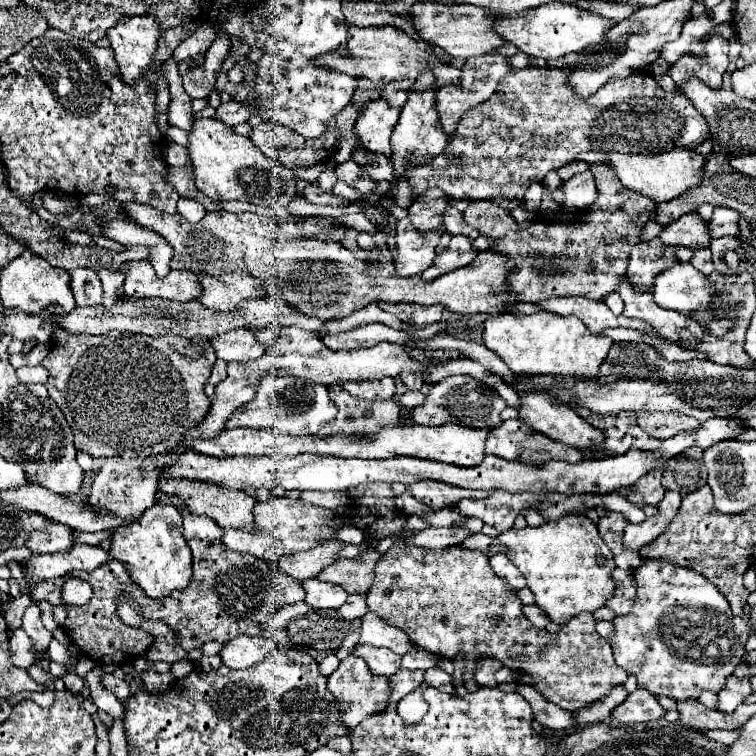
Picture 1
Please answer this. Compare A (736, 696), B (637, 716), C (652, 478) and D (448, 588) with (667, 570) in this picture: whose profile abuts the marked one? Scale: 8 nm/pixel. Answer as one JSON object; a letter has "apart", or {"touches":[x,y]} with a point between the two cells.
{"A":{"touches":[725,682]},"B":{"touches":[647,690]},"C":"apart","D":{"touches":[616,661]}}

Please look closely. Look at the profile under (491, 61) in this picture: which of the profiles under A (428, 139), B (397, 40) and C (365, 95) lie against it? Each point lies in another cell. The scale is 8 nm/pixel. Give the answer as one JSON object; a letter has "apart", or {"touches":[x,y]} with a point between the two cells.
{"A":{"touches":[439,113]},"B":{"touches":[452,82]},"C":"apart"}

